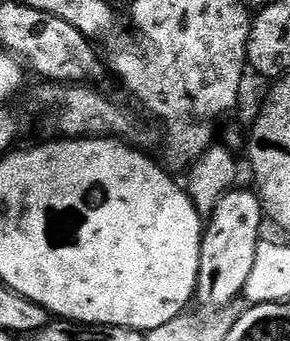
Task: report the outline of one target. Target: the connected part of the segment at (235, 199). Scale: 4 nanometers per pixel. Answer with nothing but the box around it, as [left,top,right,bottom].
[196,189,263,313]

